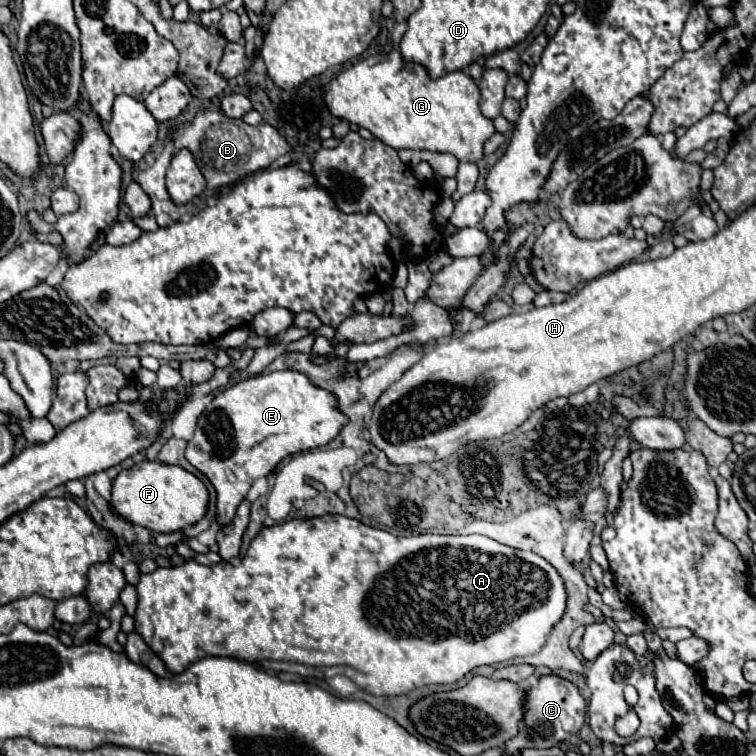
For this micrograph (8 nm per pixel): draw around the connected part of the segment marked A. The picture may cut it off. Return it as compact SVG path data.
M325 513L323 517L305 517L305 519L291 519L273 527L263 527L259 535L251 541L247 555L241 559L239 565L231 565L221 561L217 565L205 567L197 561L185 561L179 567L159 567L153 573L141 575L137 583L137 613L135 613L135 631L143 637L143 641L157 653L157 657L165 663L171 673L185 671L191 663L203 657L231 657L247 663L255 663L261 659L273 661L299 661L303 665L351 665L359 669L359 673L367 673L367 677L379 677L379 681L371 681L373 695L401 695L415 687L423 685L447 685L463 679L469 671L479 665L493 665L521 655L533 655L543 645L555 623L565 613L565 585L553 565L549 565L543 557L507 547L497 543L485 535L411 535L411 537L395 537L389 531L369 527L357 519Z

